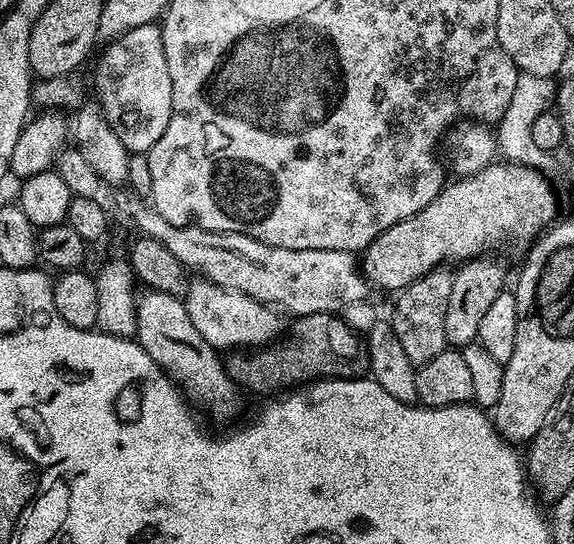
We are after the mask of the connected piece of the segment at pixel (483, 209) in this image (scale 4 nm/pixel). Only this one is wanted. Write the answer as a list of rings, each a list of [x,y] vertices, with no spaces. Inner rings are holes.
[[[493,160],[478,172],[449,181],[422,212],[386,228],[363,250],[364,278],[375,289],[399,292],[431,270],[452,264],[448,262],[463,264],[503,242],[535,242],[558,218],[556,194],[544,177],[535,166]]]

